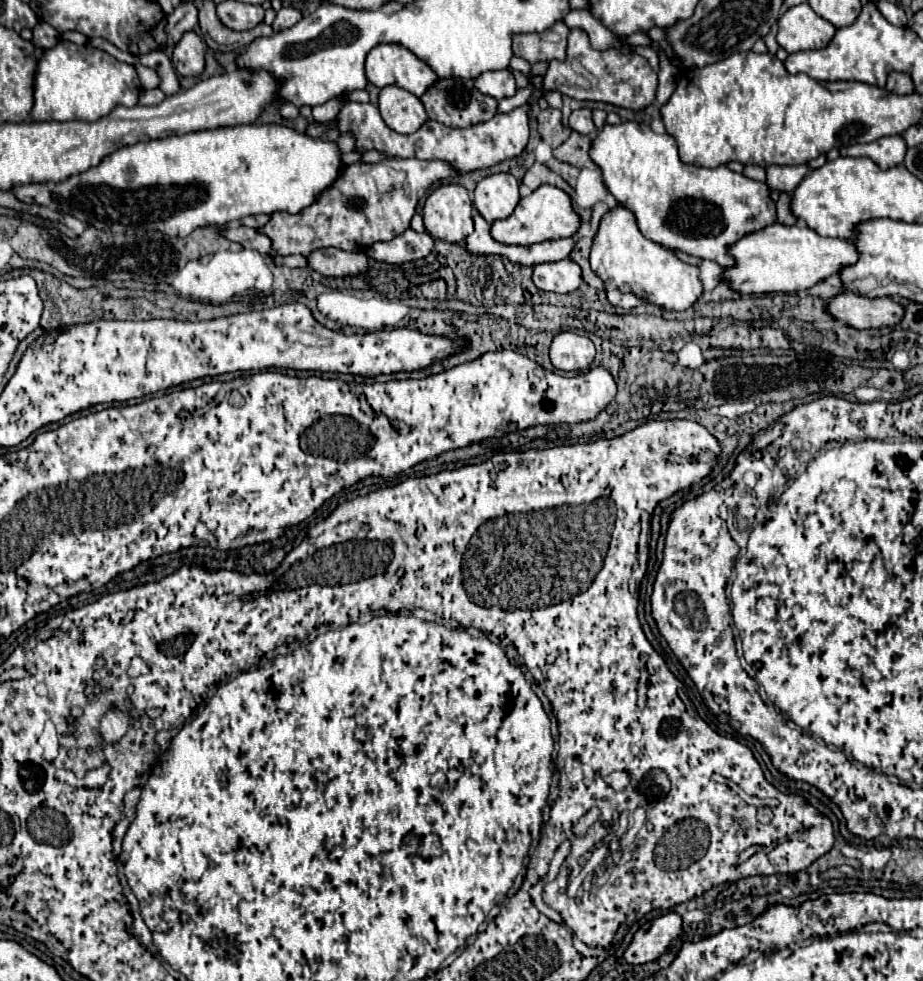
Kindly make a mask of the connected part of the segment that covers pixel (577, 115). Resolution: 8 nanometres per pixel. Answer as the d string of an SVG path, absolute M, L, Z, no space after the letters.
M577 109L577 111L573 111L571 117L569 117L569 127L573 131L589 135L595 129L595 125L591 121L591 109Z

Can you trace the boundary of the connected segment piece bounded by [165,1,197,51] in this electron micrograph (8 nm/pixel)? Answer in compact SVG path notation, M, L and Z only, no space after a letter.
M195 1L181 3L169 17L165 25L165 35L167 35L167 51L175 47L175 43L181 39L183 31L191 31L197 25L197 5Z

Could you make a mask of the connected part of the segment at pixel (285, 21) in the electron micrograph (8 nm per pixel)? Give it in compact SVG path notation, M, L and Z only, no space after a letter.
M281 7L277 11L275 21L273 21L273 33L279 33L283 29L289 29L289 27L293 27L299 21L301 21L301 13L295 7Z

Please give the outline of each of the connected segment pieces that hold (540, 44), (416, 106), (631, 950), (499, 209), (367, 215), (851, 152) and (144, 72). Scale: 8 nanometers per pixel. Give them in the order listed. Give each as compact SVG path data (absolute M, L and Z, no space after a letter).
M557 21L551 29L543 33L521 33L513 37L513 55L533 63L549 63L553 59L565 61L567 53L567 25L563 21Z
M387 85L381 89L379 111L383 121L397 133L415 133L427 121L421 99L397 85Z
M665 913L637 929L633 941L623 953L623 959L631 965L649 963L667 951L673 939L681 935L681 917L677 913Z
M495 173L481 179L473 193L473 207L489 223L507 219L517 207L519 181L511 173Z
M385 159L383 163L407 173L407 179L399 191L393 191L391 195L381 195L377 191L373 177L369 175L369 169L373 165L363 165L363 163L347 165L343 167L341 175L333 181L333 185L329 185L309 207L301 209L295 215L283 213L283 211L271 213L269 223L257 229L259 233L271 239L269 255L287 257L293 253L301 253L307 257L321 247L335 247L341 251L355 253L371 247L377 241L391 241L393 237L409 229L409 221L413 217L415 205L425 195L431 183L459 175L453 167L449 167L443 161Z
M891 135L877 139L875 143L857 143L851 147L841 147L841 155L847 157L869 157L873 159L881 169L891 169L897 167L907 151L907 145L901 135Z
M135 65L137 73L139 73L139 81L141 81L141 87L143 89L155 89L159 85L159 75L155 75L155 71L151 71L149 67L143 67L143 65Z

